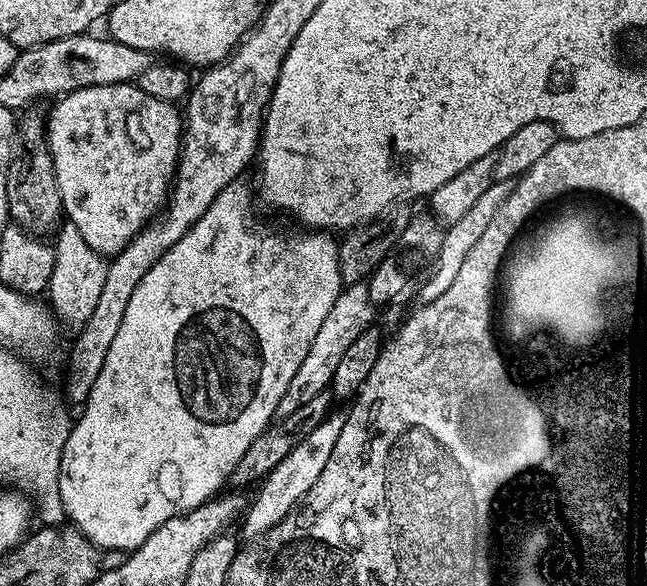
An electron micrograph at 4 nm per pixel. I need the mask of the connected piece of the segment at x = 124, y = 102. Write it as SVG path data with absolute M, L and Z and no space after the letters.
M135 83L107 84L106 86L90 86L66 92L55 101L52 113L46 116L46 139L48 149L54 162L54 174L58 182L58 194L62 198L63 215L66 220L78 228L86 243L102 257L111 258L122 251L142 229L156 219L158 213L168 202L168 194L172 191L172 182L176 178L176 164L180 161L180 142L182 139L182 112L176 104L162 102L158 98L150 98L146 90L137 88Z

